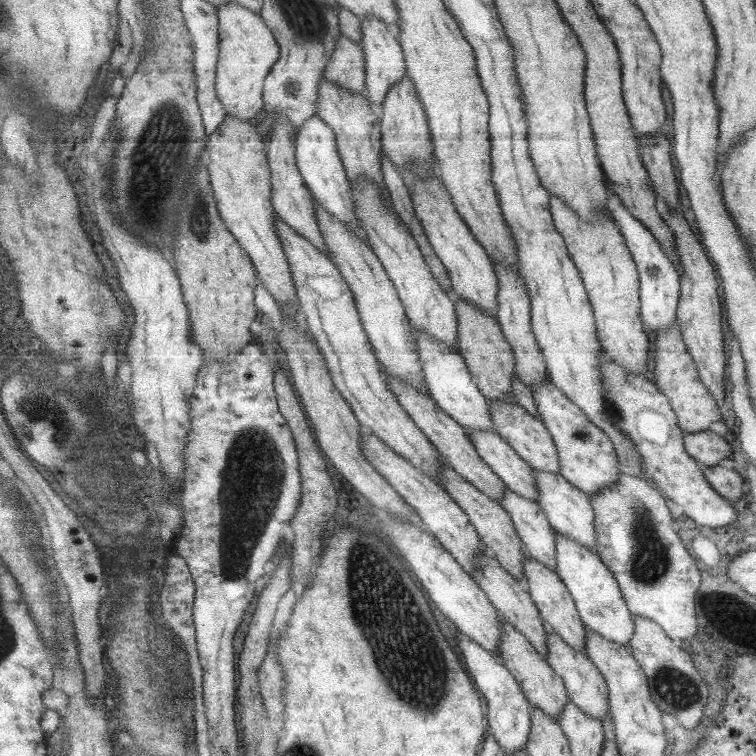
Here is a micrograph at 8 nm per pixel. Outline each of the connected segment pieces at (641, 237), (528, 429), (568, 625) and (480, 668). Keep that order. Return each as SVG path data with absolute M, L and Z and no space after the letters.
M606 186L606 189L608 189L608 211L610 211L610 215L612 215L614 221L618 223L618 228L624 235L626 246L631 252L637 266L640 279L639 296L641 300L639 313L641 314L643 323L650 330L653 330L654 333L660 332L660 330L668 330L674 322L677 322L676 308L678 308L681 296L680 274L676 270L676 266L674 266L672 260L666 256L666 252L662 250L658 238L638 218L634 218L629 210L626 210L621 204L620 198L614 194L614 190L610 189L610 186Z
M488 400L488 404L495 433L504 438L522 460L525 460L535 470L545 470L545 472L553 474L559 473L560 465L556 445L550 432L540 419L530 415L524 408L517 406L517 402L512 405L510 402Z
M526 556L522 568L524 578L528 584L528 592L534 604L538 607L541 618L548 629L554 630L554 633L558 634L574 650L585 651L584 644L586 642L586 630L588 628L582 622L570 591L562 582L557 572L554 572L546 564L542 564L542 562L538 562L536 558L530 556Z
M458 632L458 646L464 656L466 672L476 682L476 689L486 699L488 706L489 733L498 741L507 754L518 752L526 748L528 736L531 730L531 714L533 710L531 702L522 692L518 681L510 673L508 668L499 662L498 658L490 651L484 650L476 644L472 638Z

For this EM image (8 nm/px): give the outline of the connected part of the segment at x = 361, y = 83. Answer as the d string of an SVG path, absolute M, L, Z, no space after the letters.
M342 32L340 40L338 40L338 48L330 55L333 60L326 72L328 78L348 90L367 94L367 56L361 43L354 42L354 39L348 38Z

